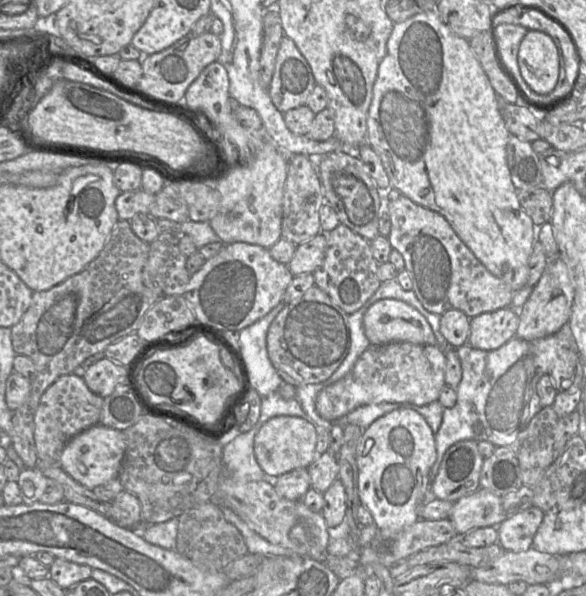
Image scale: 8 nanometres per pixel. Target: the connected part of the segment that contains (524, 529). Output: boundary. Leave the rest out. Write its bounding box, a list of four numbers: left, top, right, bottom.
[498,507,545,552]

